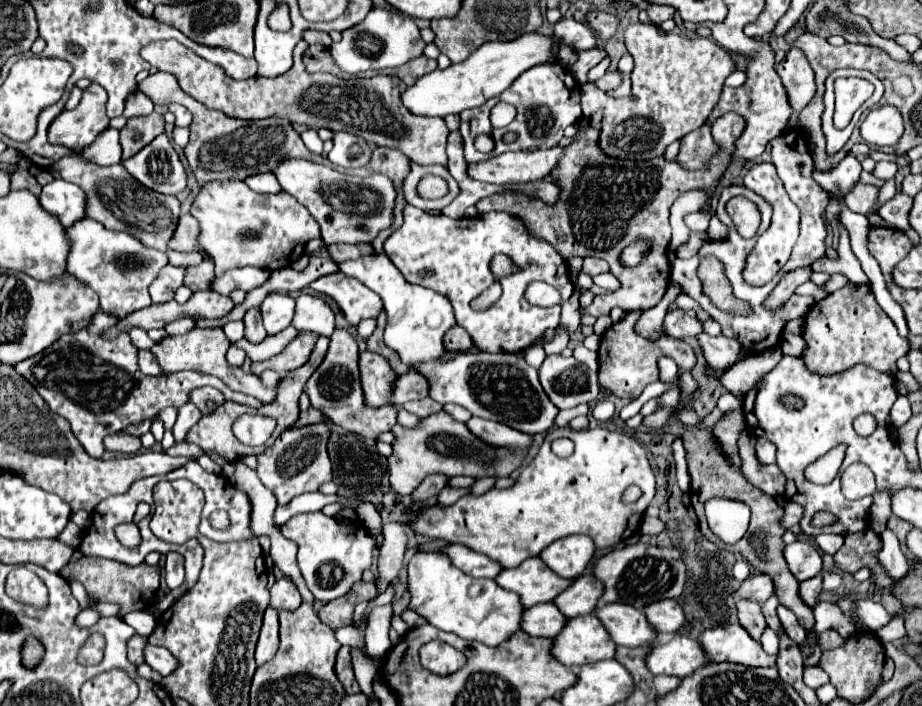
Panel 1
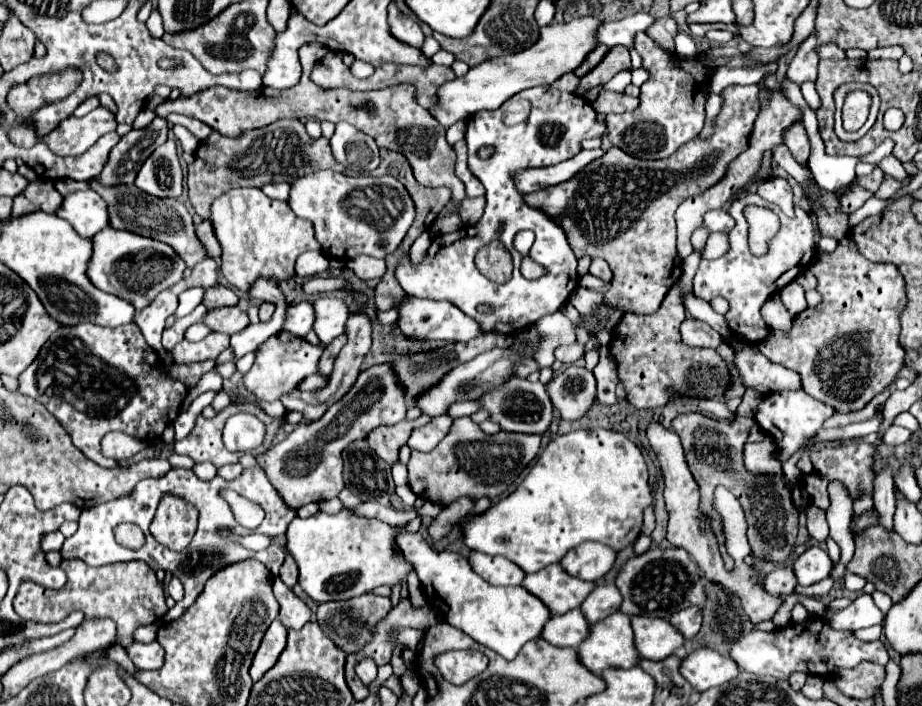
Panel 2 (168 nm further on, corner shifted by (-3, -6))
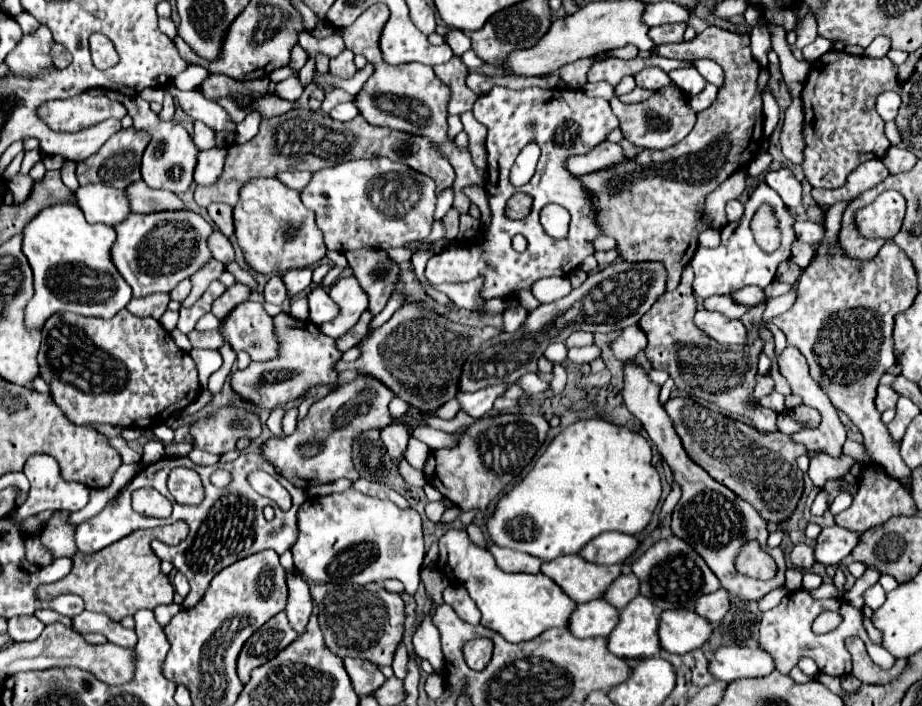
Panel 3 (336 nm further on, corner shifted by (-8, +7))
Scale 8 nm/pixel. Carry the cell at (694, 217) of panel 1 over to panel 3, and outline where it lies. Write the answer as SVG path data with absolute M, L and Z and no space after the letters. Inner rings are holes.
M729 200L725 212L727 212L727 220L729 222L737 222L743 216L743 204L739 200Z

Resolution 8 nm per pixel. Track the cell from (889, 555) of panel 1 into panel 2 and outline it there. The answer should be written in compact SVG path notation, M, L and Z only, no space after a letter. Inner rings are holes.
M886 467L878 471L876 481L874 481L874 507L878 513L878 525L882 525L886 531L892 531L894 525L894 511L896 511L896 497L894 497L894 481L892 481L892 471Z

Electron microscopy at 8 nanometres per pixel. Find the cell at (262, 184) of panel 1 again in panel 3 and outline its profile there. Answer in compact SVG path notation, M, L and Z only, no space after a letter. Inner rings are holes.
M285 172L285 174L279 174L277 178L281 178L281 182L285 182L285 186L289 188L295 188L295 190L303 190L305 184L309 184L311 180L311 172Z

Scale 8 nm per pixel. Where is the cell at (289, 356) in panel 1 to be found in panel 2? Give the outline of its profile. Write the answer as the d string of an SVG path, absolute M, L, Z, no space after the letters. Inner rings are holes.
M280 331L280 333L272 335L266 343L260 345L252 369L244 375L244 385L258 399L276 401L284 393L292 391L306 375L312 375L312 373L318 371L320 355L322 355L322 347L314 347L314 345L310 345L308 341L304 341L296 335Z

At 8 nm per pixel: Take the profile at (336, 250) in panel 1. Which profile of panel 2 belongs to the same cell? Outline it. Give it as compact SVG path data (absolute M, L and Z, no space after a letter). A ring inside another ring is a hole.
M356 257L352 261L346 263L360 279L368 281L368 279L380 279L386 271L386 265L384 265L384 259L374 259L374 257Z

